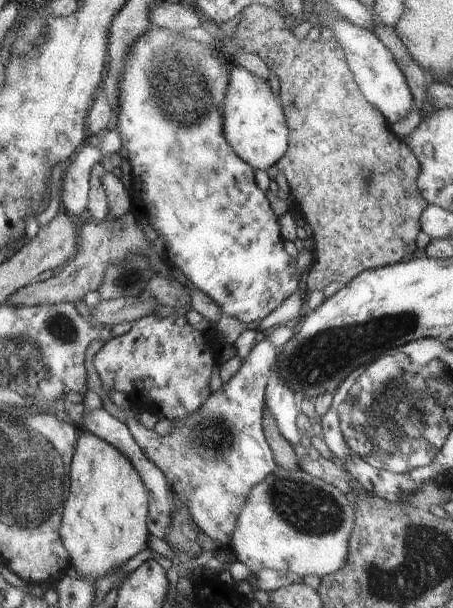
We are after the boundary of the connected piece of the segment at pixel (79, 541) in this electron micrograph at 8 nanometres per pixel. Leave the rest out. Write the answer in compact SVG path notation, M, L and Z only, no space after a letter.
M82 429L72 463L72 495L66 503L62 523L62 537L72 553L72 565L82 575L82 579L96 583L100 577L114 573L130 559L138 557L142 551L148 549L146 543L150 535L150 503L152 493L134 461L114 443Z

